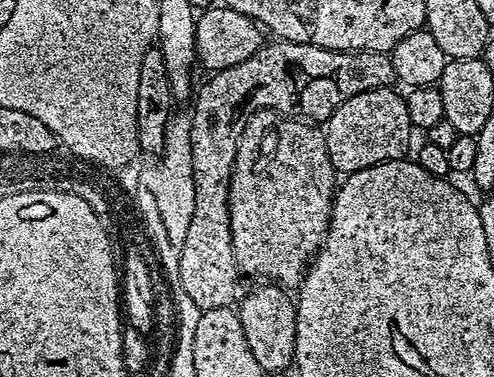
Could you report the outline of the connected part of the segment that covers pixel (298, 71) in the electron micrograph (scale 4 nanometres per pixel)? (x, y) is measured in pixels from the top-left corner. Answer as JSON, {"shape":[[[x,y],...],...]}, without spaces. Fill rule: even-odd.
{"shape":[[[279,40],[265,41],[258,52],[254,52],[254,56],[247,60],[242,60],[242,64],[215,71],[209,78],[212,78],[209,82],[204,82],[201,86],[199,83],[191,103],[190,152],[194,164],[194,216],[190,216],[190,228],[186,231],[186,240],[182,240],[182,256],[178,260],[179,289],[184,289],[181,290],[183,297],[194,300],[201,312],[210,308],[232,306],[237,301],[236,289],[242,281],[232,243],[228,193],[232,183],[236,146],[240,143],[246,119],[258,110],[274,110],[277,114],[299,116],[316,124],[324,124],[339,106],[350,100],[350,96],[358,96],[358,92],[370,92],[374,88],[392,88],[397,85],[391,53],[331,50],[318,48],[314,44]]]}

